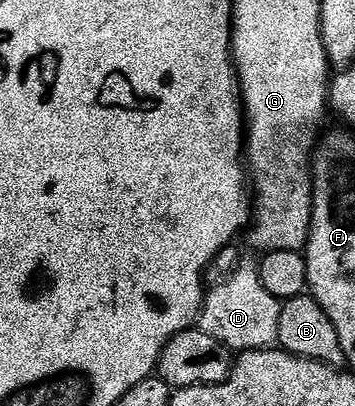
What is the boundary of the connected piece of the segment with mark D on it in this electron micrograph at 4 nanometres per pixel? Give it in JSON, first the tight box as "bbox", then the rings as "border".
{"bbox":[199,262,282,354],"border":[[[242,262],[227,279],[216,281],[206,291],[199,327],[237,354],[271,348],[279,338],[281,306],[282,301],[277,300],[267,286],[263,286],[260,267],[256,263]]]}

